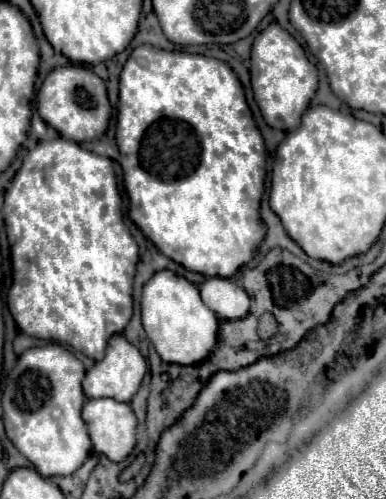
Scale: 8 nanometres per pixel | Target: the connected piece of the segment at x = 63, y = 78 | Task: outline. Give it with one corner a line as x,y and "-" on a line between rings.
63,66
49,72
49,76
43,80
37,94
37,112
63,138
73,142
91,142
105,134
111,104
103,80
93,70
85,66

